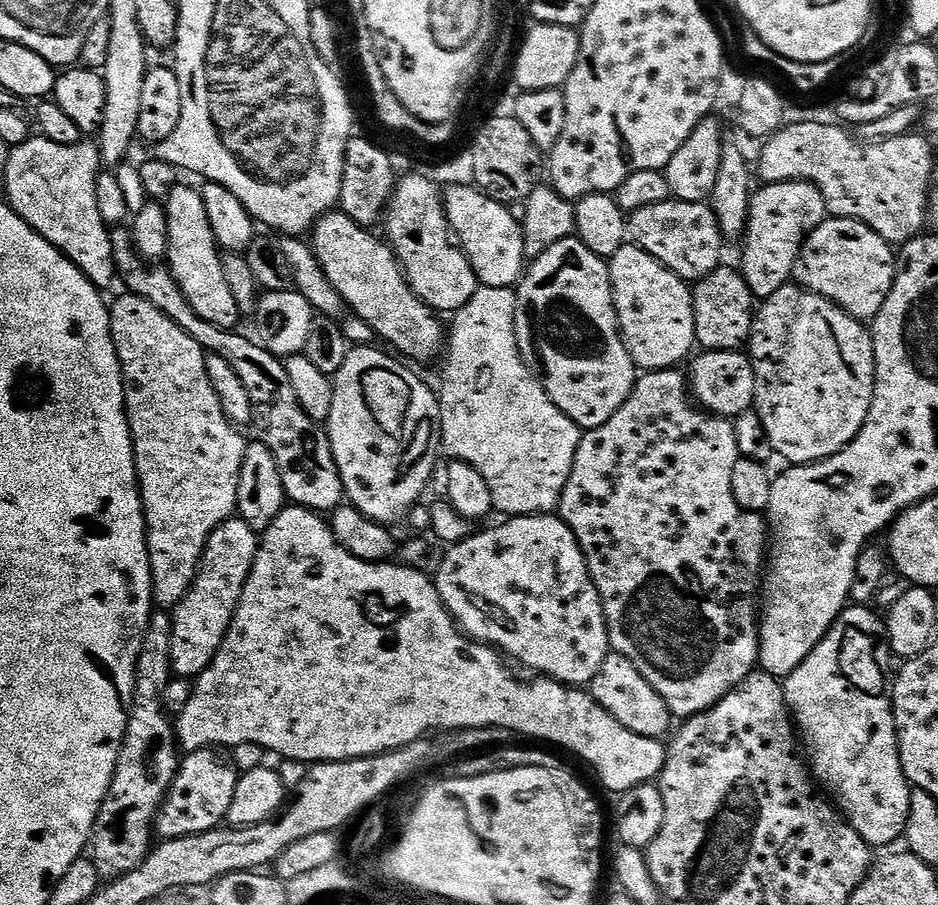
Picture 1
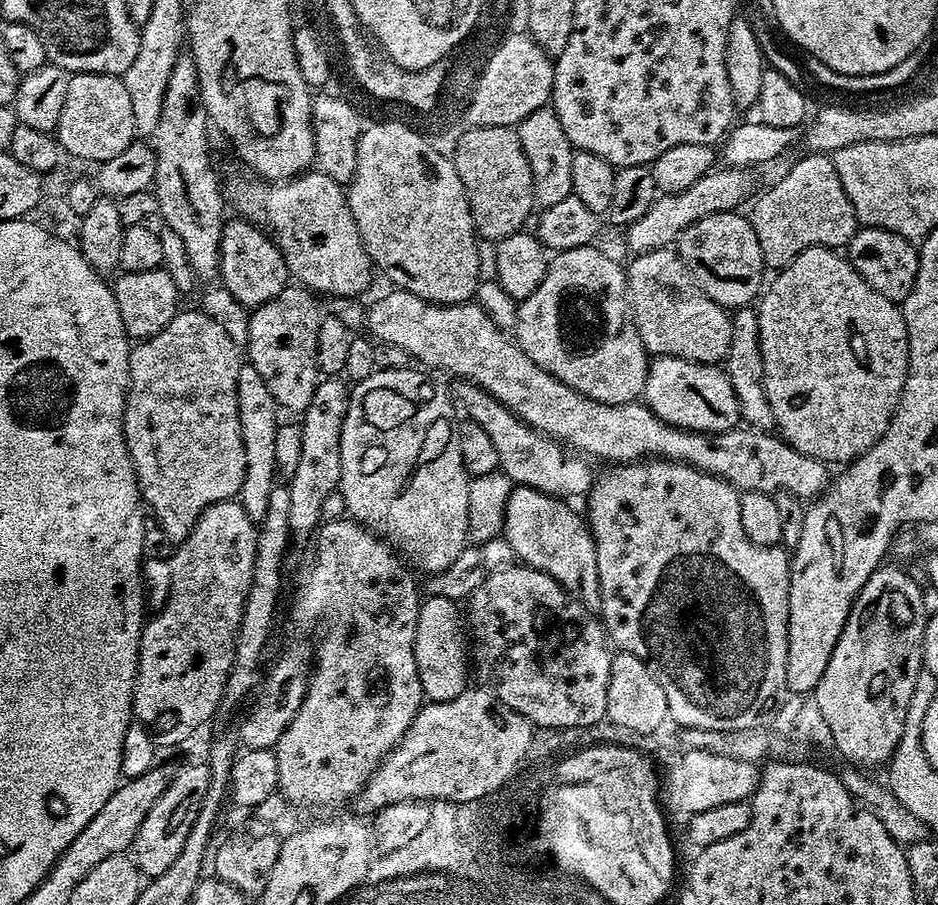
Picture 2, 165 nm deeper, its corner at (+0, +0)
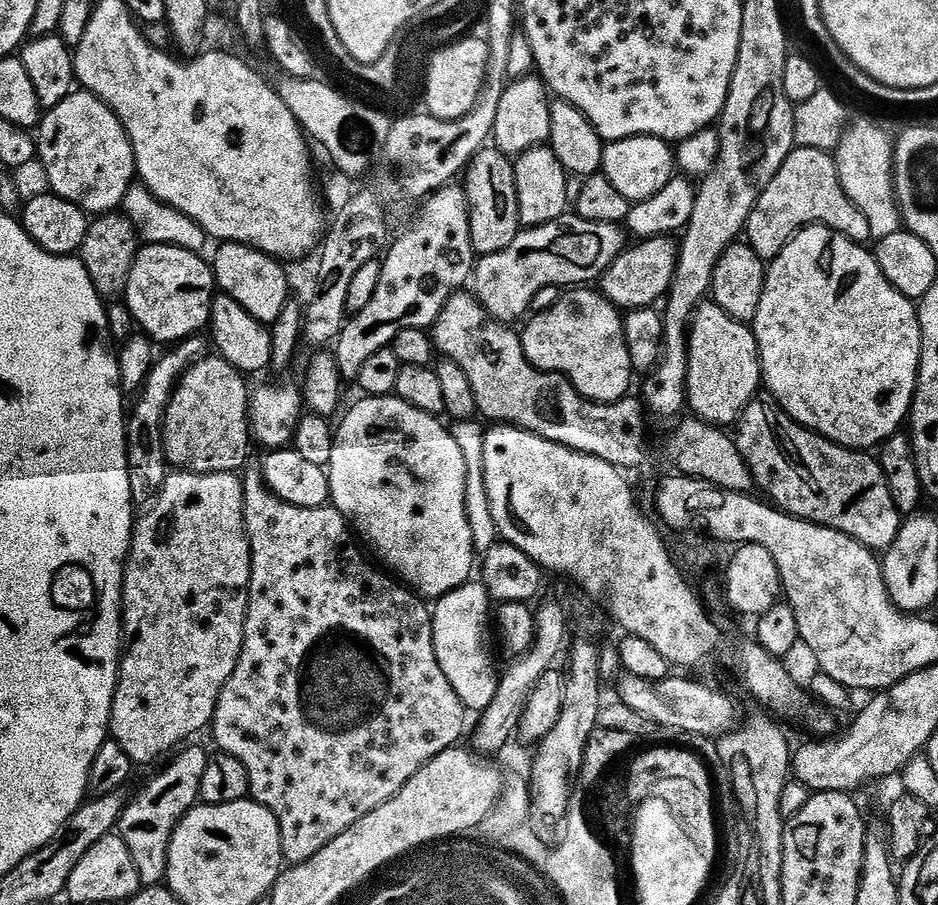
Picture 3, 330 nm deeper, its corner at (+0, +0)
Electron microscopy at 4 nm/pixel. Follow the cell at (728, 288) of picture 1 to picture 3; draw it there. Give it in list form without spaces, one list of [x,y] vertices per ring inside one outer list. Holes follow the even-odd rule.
[[[757,398],[748,403],[739,418],[739,428],[740,433],[735,433],[734,439],[752,471],[753,481],[758,488],[764,490],[763,495],[781,512],[853,536],[858,543],[866,545],[877,554],[887,552],[896,543],[902,514],[896,508],[883,463],[877,457],[875,460],[867,451],[843,448],[833,440],[825,440],[816,432],[809,432],[796,420],[791,420],[779,404],[768,398]]]

